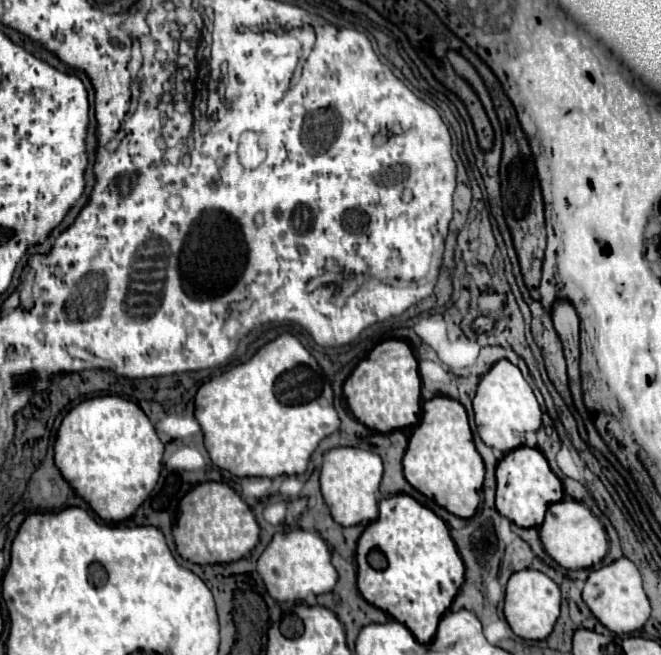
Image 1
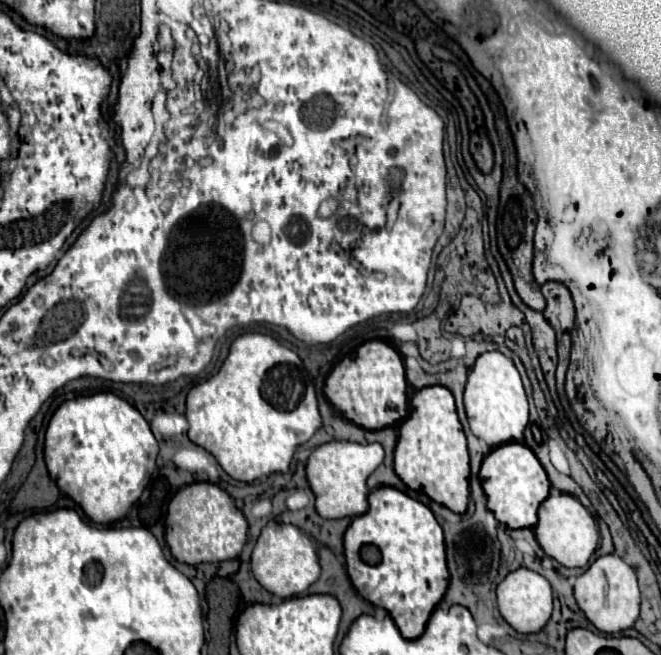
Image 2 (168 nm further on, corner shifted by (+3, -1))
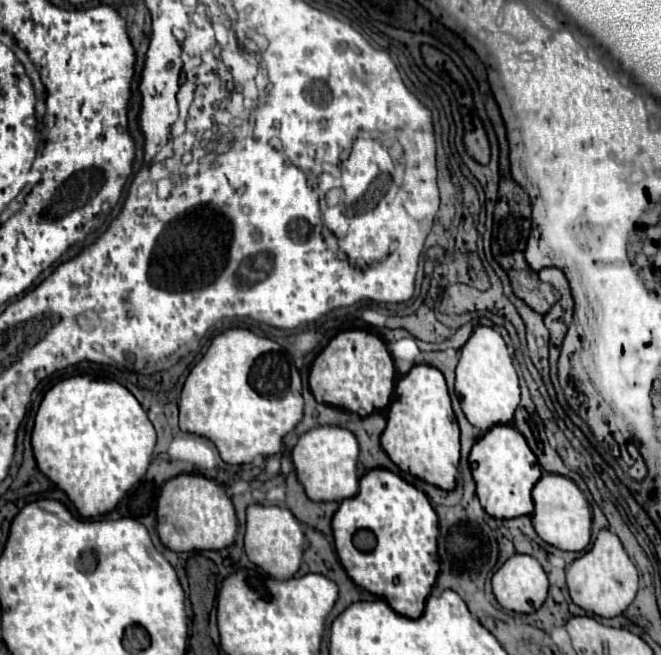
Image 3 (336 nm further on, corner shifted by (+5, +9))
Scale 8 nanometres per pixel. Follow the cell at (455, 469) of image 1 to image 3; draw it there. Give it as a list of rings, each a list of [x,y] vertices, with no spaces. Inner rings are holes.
[[[417,364],[407,372],[407,376],[399,378],[395,398],[387,410],[387,426],[381,434],[381,446],[403,472],[443,490],[455,488],[459,466],[459,426],[451,408],[445,378],[437,368]]]

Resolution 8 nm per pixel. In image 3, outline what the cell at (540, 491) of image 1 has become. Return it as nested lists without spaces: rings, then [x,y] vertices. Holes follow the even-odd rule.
[[[501,424],[493,426],[493,430],[487,430],[471,448],[469,464],[477,486],[477,498],[489,516],[517,518],[529,516],[533,512],[531,490],[541,476],[541,466],[525,438],[511,424]]]

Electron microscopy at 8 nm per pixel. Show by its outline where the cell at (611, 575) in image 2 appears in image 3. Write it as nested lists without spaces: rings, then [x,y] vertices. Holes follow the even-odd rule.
[[[603,528],[597,534],[593,546],[583,556],[573,560],[565,572],[567,572],[567,588],[571,600],[583,610],[603,618],[613,618],[623,614],[623,610],[633,602],[637,594],[637,582],[639,582],[637,570],[629,560],[627,552],[623,550],[623,544],[617,538],[617,534],[613,534],[607,528]]]

